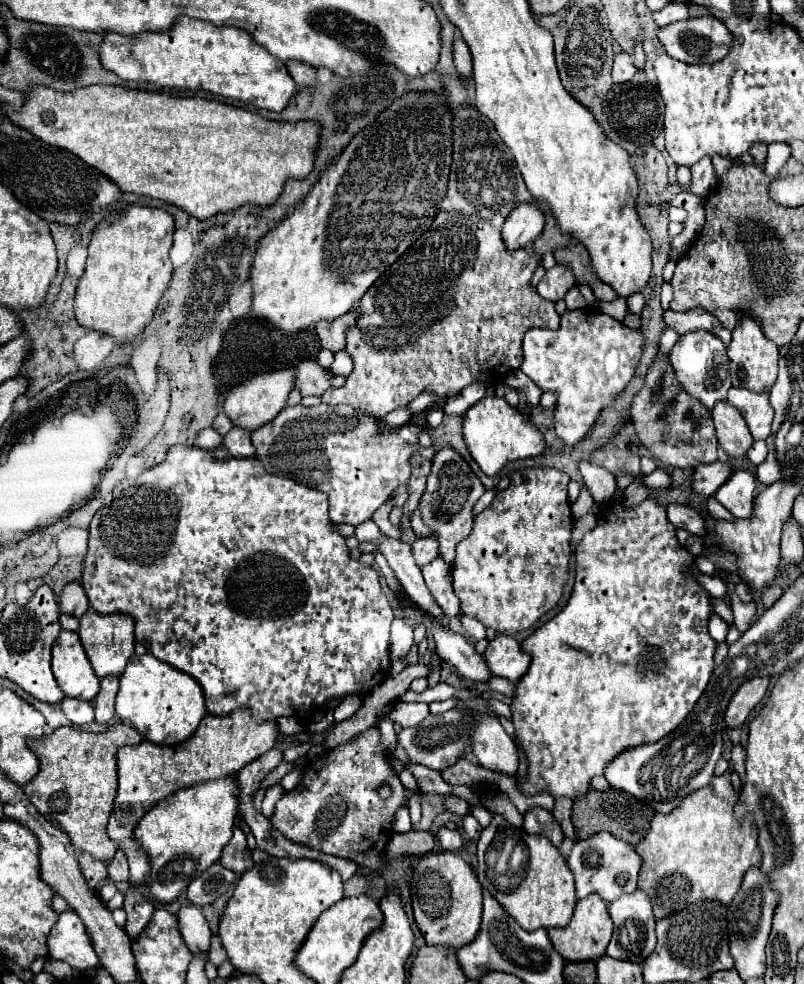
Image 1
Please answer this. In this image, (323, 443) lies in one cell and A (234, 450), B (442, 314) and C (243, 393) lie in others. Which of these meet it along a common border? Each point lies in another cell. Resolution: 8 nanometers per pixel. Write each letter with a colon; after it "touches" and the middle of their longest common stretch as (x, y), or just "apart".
A: touches (252, 445)
B: touches (352, 407)
C: touches (268, 422)

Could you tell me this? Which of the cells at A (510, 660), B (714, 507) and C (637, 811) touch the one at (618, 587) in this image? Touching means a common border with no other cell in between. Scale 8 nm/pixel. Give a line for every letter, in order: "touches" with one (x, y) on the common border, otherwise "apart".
A: touches (529, 663)
B: apart
C: touches (582, 797)

